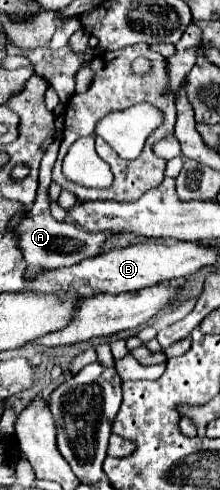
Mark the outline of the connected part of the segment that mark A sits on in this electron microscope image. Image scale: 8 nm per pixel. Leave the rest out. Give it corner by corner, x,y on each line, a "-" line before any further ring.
59,138
51,142
47,148
47,154
41,160
39,168
39,190
37,190
37,200
31,206
31,212
25,216
25,220
19,226
19,248
23,252
23,258
27,264
37,266
37,268
63,268
63,266
73,266
89,256
95,256
101,252
101,246
107,238
113,238
111,232
97,232
97,234
87,234
83,236
81,226
69,226
65,222
57,222
51,212
49,212
49,184
51,184
51,170
57,158
57,148
59,148

